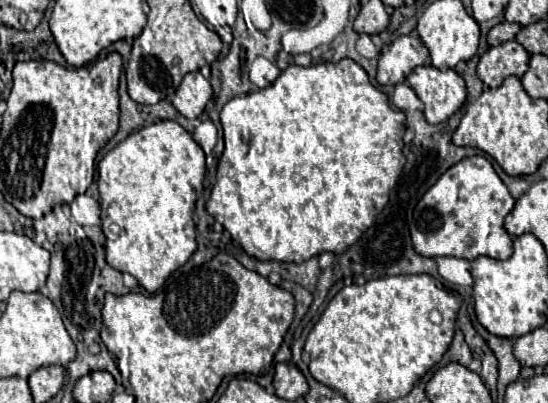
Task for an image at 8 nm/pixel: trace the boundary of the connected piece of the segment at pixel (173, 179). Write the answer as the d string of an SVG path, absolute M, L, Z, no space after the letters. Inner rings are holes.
M176 121L146 125L140 131L130 133L122 143L108 151L98 163L98 202L102 207L102 231L106 235L108 265L122 273L134 275L148 293L160 289L164 281L196 251L194 205L196 189L202 187L204 173L204 151Z

